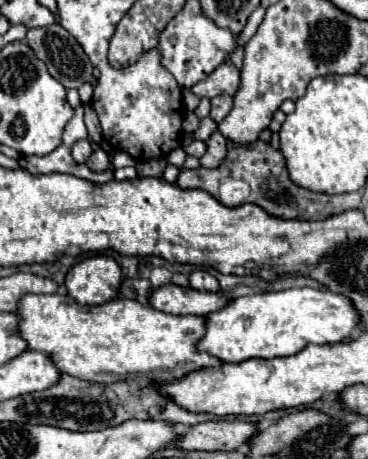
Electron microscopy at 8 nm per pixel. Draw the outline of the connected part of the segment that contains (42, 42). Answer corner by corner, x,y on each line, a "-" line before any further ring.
59,23
29,29
25,41
47,65
49,75
55,77
63,87
79,89
83,83
91,81
93,65
89,63
89,57
81,51
77,39

